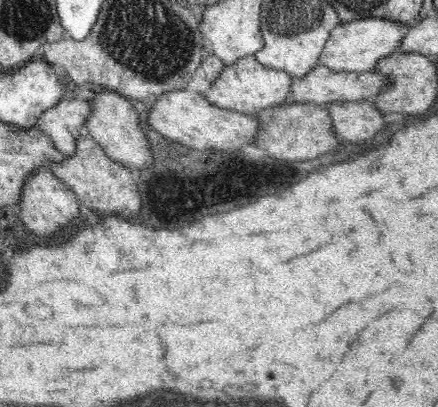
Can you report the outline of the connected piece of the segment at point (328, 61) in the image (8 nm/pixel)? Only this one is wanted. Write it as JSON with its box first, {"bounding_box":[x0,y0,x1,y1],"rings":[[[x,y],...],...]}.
{"bounding_box":[319,17,409,73],"rings":[[[384,17],[342,22],[334,27],[329,34],[325,47],[319,56],[319,63],[333,71],[357,73],[373,71],[379,60],[389,57],[395,51],[399,51],[409,27],[409,25],[405,25],[400,21],[393,21]]]}

